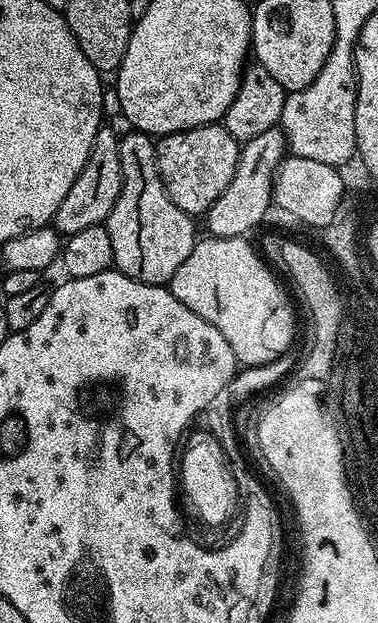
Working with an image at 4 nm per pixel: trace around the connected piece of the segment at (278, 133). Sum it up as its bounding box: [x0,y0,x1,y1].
[203,127,286,238]

